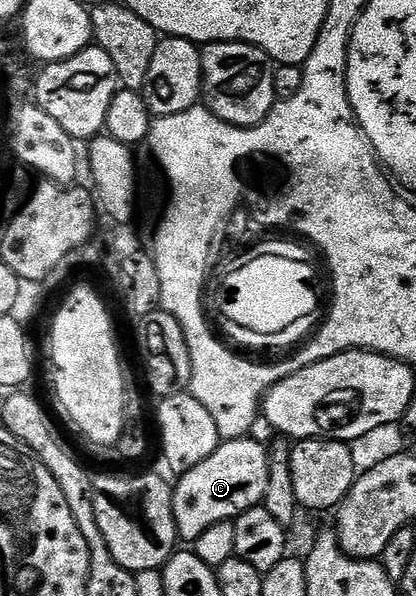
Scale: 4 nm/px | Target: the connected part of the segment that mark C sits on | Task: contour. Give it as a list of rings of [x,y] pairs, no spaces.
[[[255,437],[229,439],[220,442],[216,451],[201,465],[178,476],[171,492],[173,517],[179,530],[180,540],[193,541],[218,523],[229,523],[238,519],[241,513],[260,506],[269,485],[268,448],[263,447]]]

